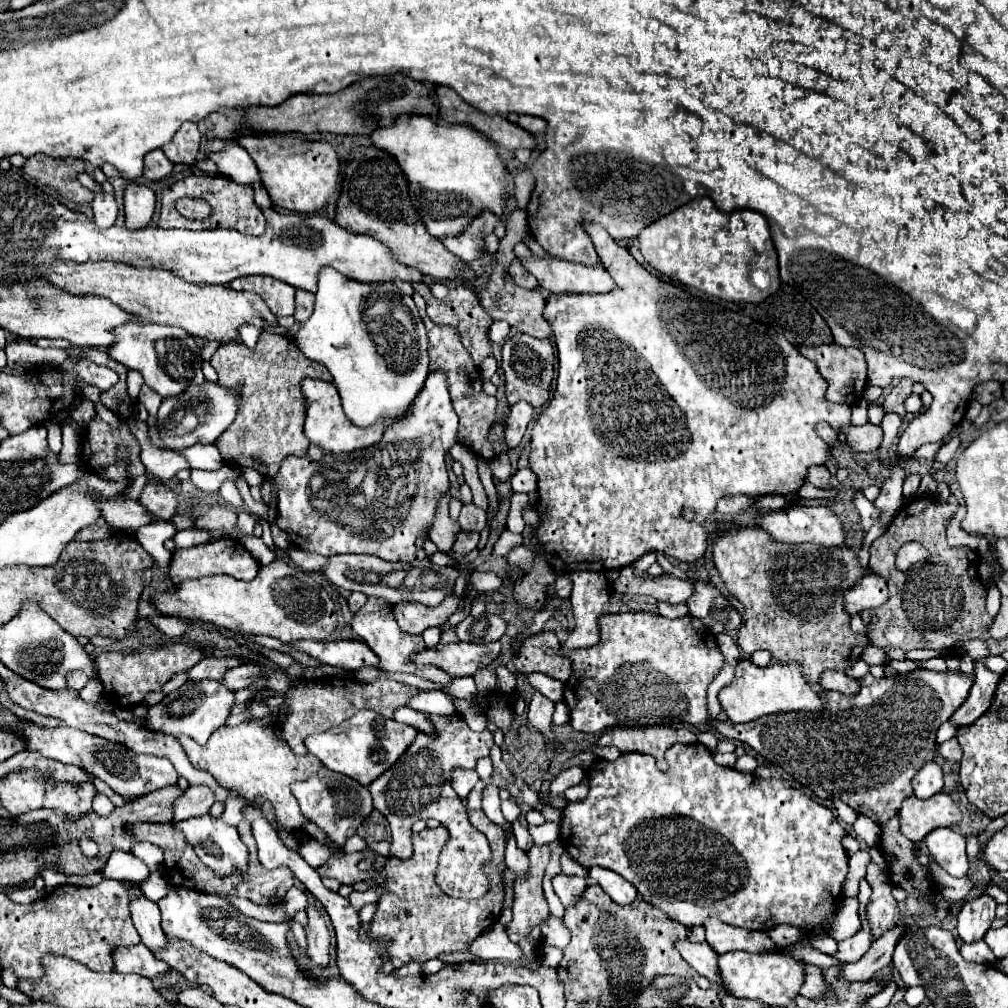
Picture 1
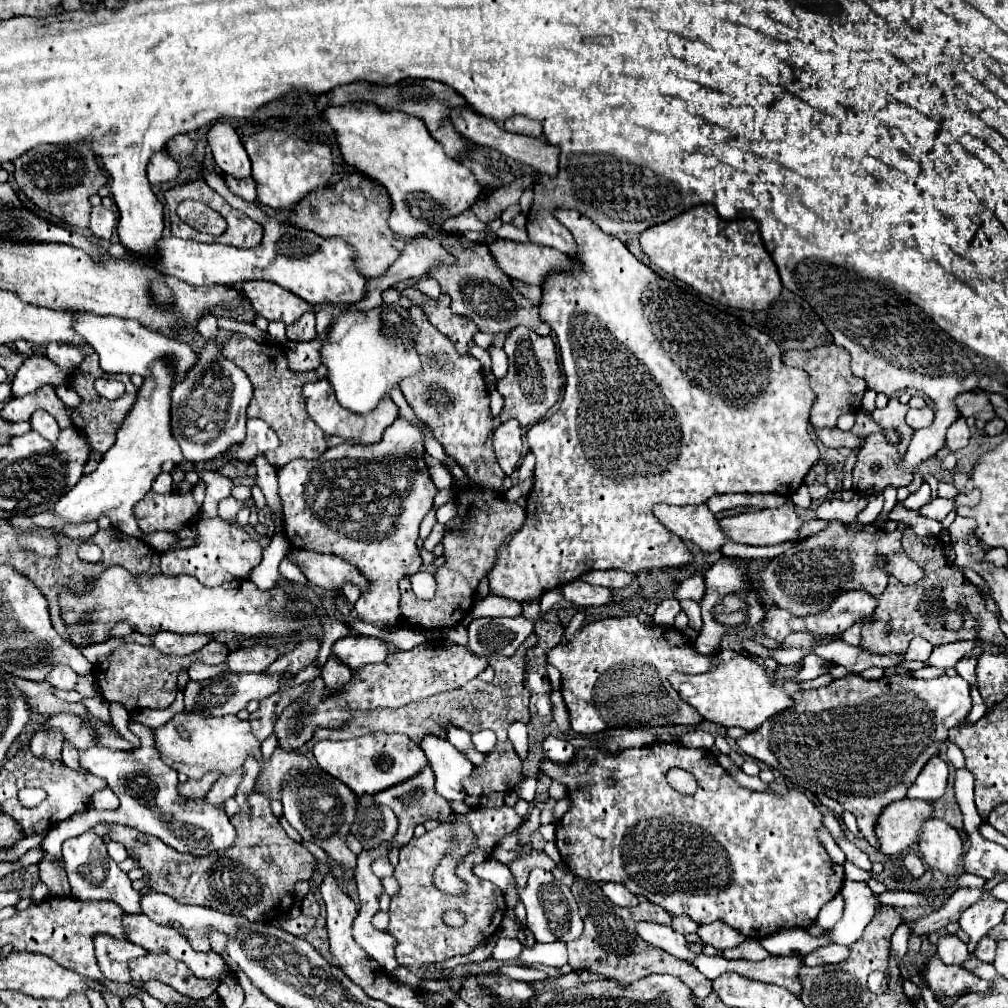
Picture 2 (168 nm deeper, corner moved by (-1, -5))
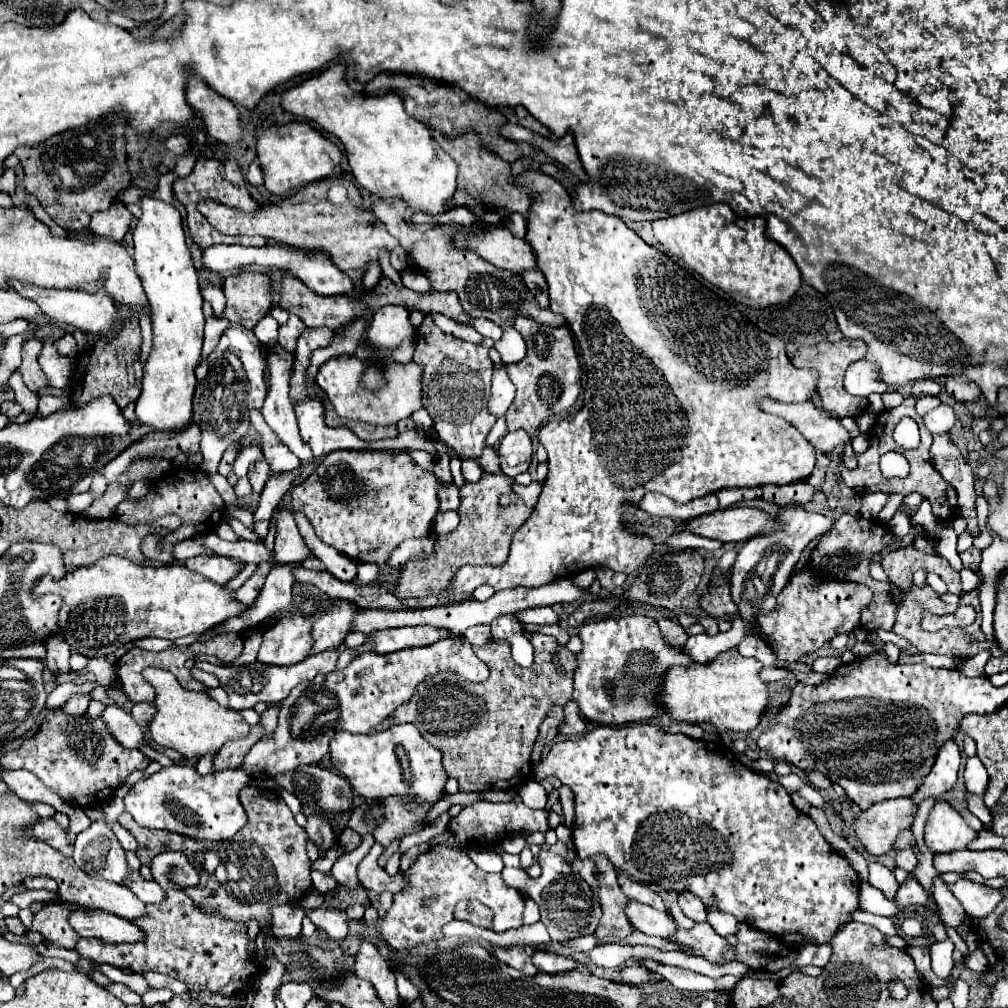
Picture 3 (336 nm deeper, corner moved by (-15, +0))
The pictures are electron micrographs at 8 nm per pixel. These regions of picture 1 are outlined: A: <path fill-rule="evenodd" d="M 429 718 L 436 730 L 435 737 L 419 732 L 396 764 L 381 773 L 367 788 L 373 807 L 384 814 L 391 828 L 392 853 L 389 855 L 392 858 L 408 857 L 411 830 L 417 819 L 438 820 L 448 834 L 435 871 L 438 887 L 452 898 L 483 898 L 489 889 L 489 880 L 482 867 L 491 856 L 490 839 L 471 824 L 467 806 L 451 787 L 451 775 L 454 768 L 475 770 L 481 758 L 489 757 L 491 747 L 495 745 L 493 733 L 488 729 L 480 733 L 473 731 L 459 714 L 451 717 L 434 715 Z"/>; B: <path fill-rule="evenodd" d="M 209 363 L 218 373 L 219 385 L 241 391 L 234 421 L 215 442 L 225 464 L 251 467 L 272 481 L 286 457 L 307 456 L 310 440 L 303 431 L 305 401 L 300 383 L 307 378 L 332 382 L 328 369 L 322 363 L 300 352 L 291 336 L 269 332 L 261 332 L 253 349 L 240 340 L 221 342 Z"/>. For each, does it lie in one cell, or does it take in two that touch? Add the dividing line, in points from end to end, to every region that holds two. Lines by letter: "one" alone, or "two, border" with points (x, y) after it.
A: one
B: one

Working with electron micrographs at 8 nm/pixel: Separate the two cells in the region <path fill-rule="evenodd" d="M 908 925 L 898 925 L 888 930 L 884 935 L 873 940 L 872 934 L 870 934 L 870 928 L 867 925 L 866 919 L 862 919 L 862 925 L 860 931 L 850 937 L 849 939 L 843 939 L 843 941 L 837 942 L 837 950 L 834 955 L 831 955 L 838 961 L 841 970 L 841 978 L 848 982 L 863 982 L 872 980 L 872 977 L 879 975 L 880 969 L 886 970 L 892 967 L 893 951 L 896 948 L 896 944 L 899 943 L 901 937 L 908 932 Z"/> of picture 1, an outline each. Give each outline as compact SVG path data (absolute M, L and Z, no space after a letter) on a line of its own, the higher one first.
M862 919L860 931L850 937L837 942L837 950L834 955L831 955L838 961L840 966L858 961L868 949L872 946L873 937L870 934L870 928L867 925L866 919Z
M898 925L873 940L872 946L862 958L842 967L841 978L850 983L863 982L872 980L872 977L879 975L881 972L878 971L884 967L887 967L886 970L890 969L896 944L908 930L908 925Z

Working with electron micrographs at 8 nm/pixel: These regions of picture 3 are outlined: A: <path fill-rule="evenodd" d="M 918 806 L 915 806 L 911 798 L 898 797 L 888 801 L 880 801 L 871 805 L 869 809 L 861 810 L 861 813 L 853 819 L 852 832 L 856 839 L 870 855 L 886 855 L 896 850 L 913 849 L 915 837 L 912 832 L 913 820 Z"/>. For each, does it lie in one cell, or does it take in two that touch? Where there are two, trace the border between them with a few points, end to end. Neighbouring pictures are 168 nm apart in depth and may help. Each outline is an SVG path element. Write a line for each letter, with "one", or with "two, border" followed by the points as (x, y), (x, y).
A: two, border (911, 828), (904, 829), (894, 839), (891, 846), (893, 850)

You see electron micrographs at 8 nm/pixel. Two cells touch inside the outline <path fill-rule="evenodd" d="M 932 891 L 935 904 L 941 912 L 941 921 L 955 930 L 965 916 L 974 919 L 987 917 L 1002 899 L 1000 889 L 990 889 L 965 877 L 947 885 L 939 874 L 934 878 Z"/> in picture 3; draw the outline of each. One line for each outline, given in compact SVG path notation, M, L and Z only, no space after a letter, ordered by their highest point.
M939 874L934 878L932 891L935 904L938 905L938 909L941 912L941 921L944 925L951 926L956 930L966 916L963 906L950 891L948 885L941 880Z
M965 877L948 885L955 898L959 900L966 916L983 919L991 914L1002 899L1000 889L990 889L981 883L974 883Z

